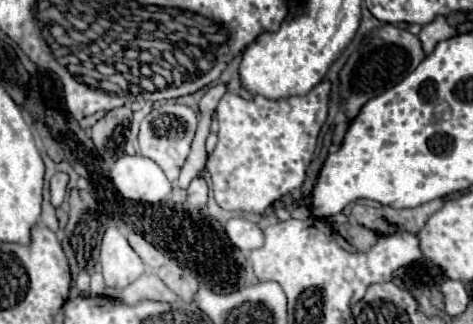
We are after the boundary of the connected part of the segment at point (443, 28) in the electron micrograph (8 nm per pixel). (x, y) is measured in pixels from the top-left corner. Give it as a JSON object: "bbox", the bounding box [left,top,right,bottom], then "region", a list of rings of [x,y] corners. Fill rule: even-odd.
{"bbox":[418,16,456,54],"region":[[[438,16],[438,18],[432,20],[430,24],[422,26],[422,32],[418,34],[418,38],[420,38],[422,48],[424,48],[426,54],[430,54],[430,52],[436,48],[438,42],[448,40],[448,38],[452,38],[452,36],[456,36],[456,30],[454,30],[452,26],[448,26],[448,22],[446,22],[444,16]]]}

